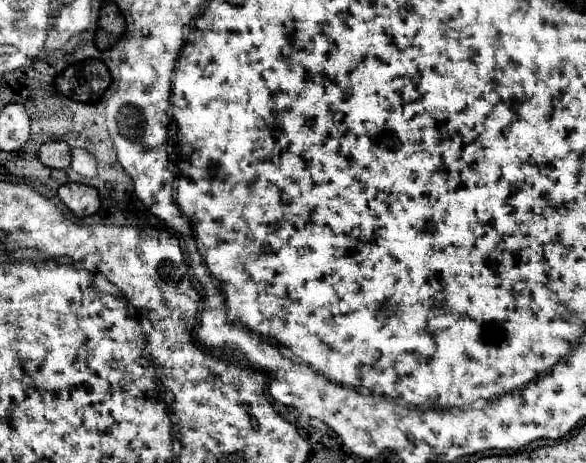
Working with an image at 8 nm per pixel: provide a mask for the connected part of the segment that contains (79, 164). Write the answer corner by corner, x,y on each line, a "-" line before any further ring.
72,150
72,170
76,170
78,174
92,178
96,176
96,160
90,152
86,150

